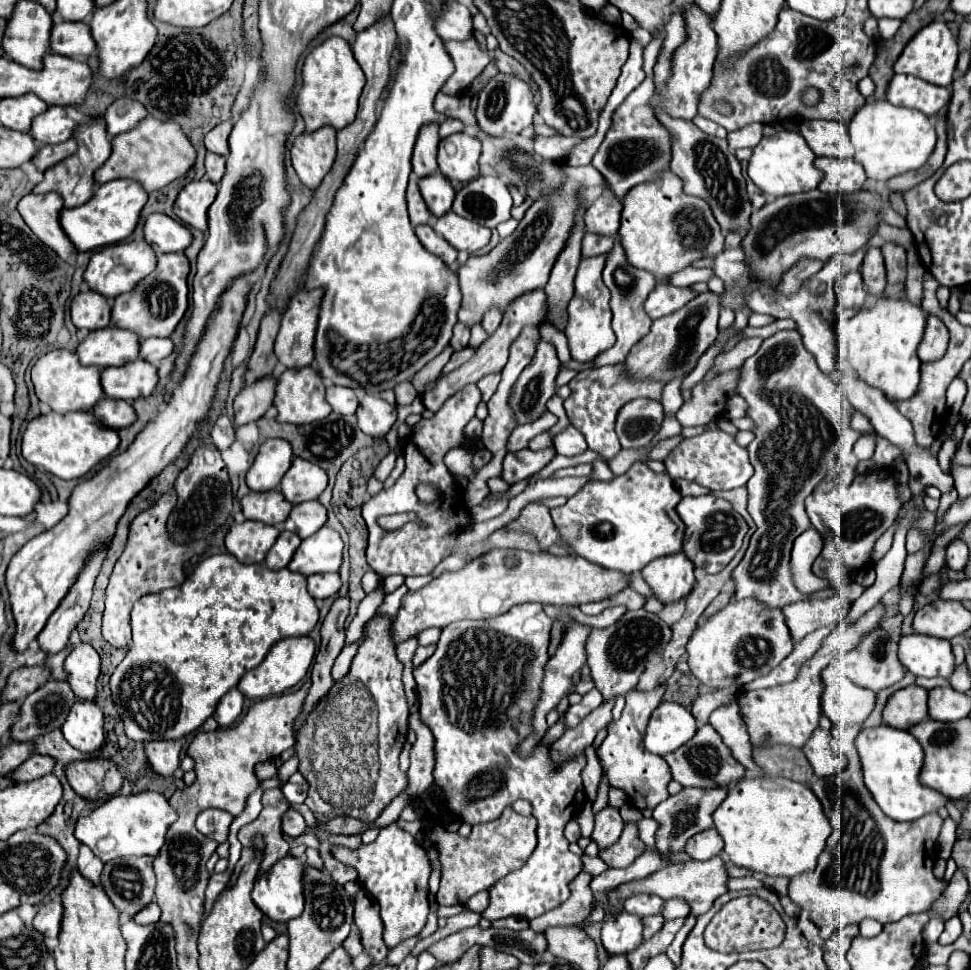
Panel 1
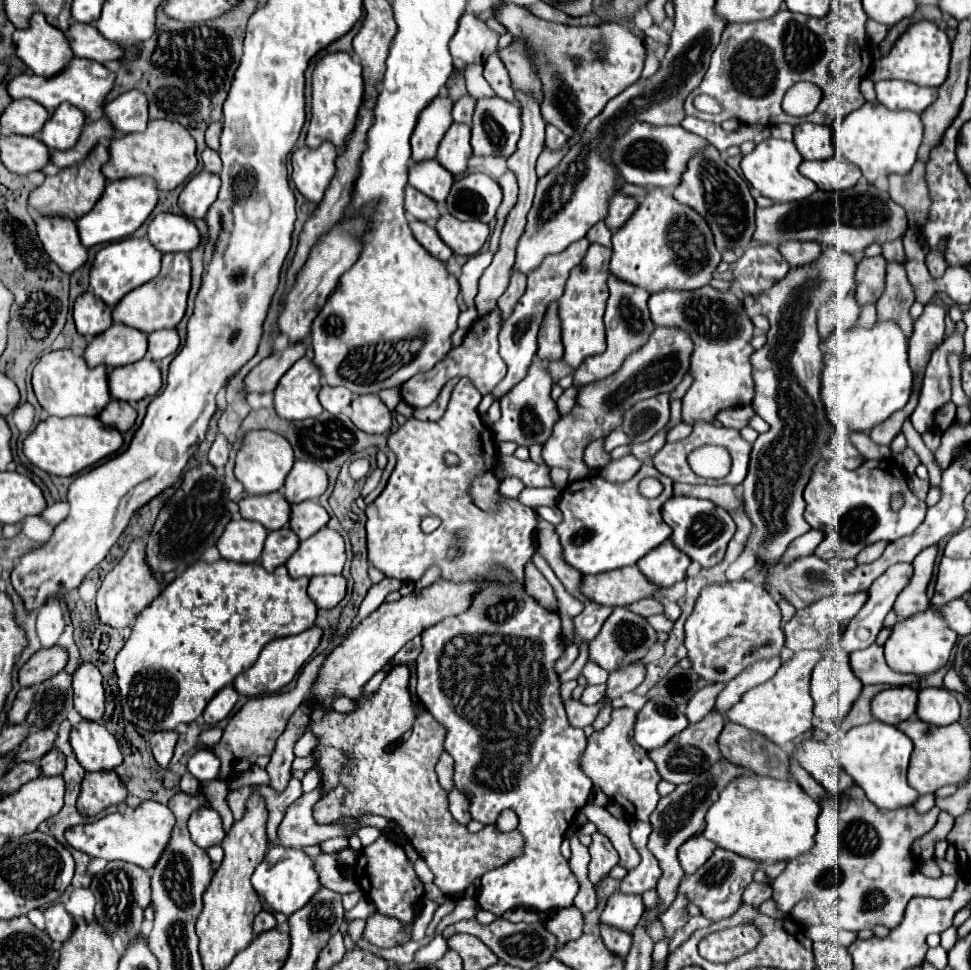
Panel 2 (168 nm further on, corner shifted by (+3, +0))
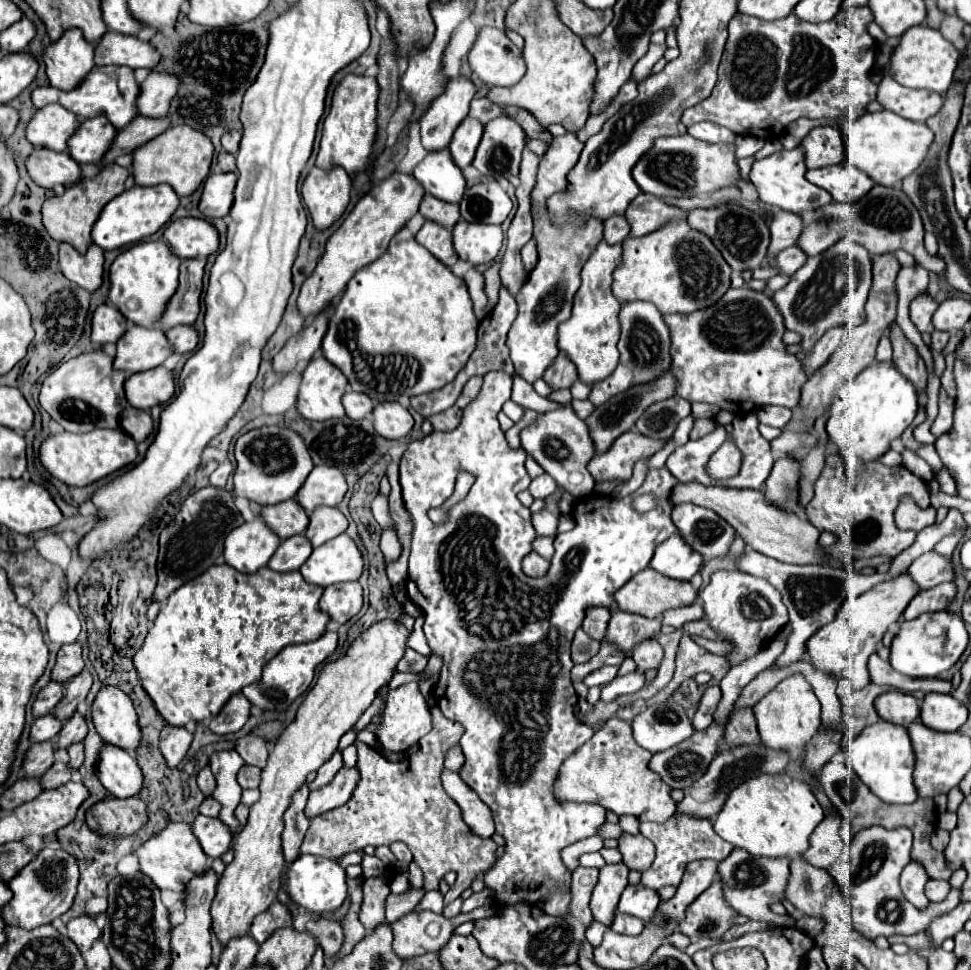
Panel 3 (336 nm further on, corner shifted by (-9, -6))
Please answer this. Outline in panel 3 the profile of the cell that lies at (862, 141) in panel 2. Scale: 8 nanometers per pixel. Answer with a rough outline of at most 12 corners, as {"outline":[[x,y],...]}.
{"outline":[[892,111],[842,125],[846,159],[888,187],[912,175],[934,133]]}

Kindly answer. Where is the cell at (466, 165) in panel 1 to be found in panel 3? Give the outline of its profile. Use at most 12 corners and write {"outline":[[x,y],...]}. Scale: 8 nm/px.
{"outline":[[466,117],[456,129],[450,153],[464,169],[474,161],[482,123]]}

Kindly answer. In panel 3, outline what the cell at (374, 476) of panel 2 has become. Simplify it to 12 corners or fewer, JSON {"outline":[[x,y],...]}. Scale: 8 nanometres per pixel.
{"outline":[[378,493],[372,513],[382,529],[394,527],[388,515],[388,499]]}

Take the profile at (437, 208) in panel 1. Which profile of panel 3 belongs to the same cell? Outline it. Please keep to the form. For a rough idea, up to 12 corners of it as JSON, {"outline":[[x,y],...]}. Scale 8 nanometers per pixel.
{"outline":[[448,149],[414,167],[426,193],[460,203],[464,175]]}

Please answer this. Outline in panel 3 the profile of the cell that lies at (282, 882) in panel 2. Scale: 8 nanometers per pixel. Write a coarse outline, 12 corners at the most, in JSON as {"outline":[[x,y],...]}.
{"outline":[[298,855],[282,889],[322,915],[346,899],[346,873],[332,859]]}

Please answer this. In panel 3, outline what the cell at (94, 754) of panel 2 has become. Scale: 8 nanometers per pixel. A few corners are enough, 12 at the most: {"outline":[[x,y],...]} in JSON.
{"outline":[[104,743],[96,763],[100,783],[114,797],[142,789],[132,753]]}

